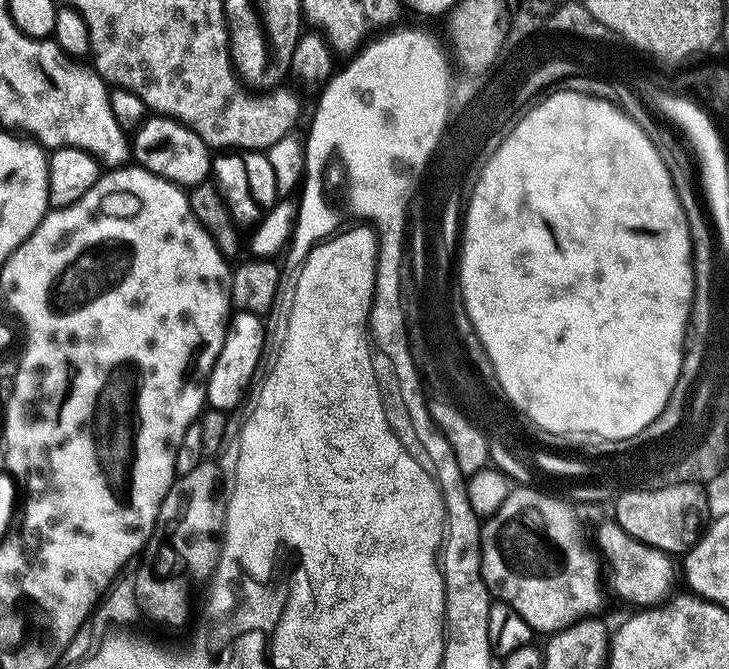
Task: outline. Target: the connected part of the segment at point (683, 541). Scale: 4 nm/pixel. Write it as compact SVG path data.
M690 487L671 488L668 491L649 490L648 493L621 493L615 497L614 519L638 542L654 546L669 554L687 553L700 539L705 527L704 515L708 512L709 497Z

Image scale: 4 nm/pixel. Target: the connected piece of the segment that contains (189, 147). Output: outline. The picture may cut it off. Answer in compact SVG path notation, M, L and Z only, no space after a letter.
M149 115L144 125L136 129L130 140L130 156L139 167L156 176L166 178L172 184L195 186L209 179L212 171L212 156L207 144L186 125L169 116Z

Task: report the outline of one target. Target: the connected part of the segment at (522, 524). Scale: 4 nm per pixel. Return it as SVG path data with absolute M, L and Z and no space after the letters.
M516 486L513 487L512 492L506 498L506 502L502 502L502 506L493 516L487 517L483 521L480 530L480 557L482 558L482 574L484 575L484 581L488 587L489 593L496 600L504 600L510 606L514 606L514 610L518 610L518 614L522 614L522 618L526 618L526 622L532 628L533 633L551 634L562 630L566 626L570 626L574 622L585 618L592 618L597 615L596 612L604 604L604 592L600 589L600 566L602 570L602 564L596 561L598 559L598 552L595 547L592 548L588 545L588 540L584 537L584 528L580 525L580 520L576 517L576 512L571 503L567 499L558 498L558 500L544 495L538 491L532 489L532 486Z

